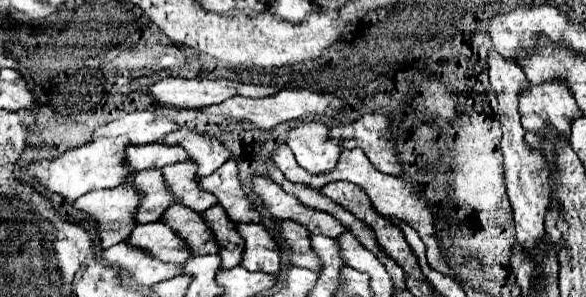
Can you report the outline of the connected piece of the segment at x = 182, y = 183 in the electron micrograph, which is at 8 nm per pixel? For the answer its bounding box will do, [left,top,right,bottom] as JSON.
[162,162,216,212]

